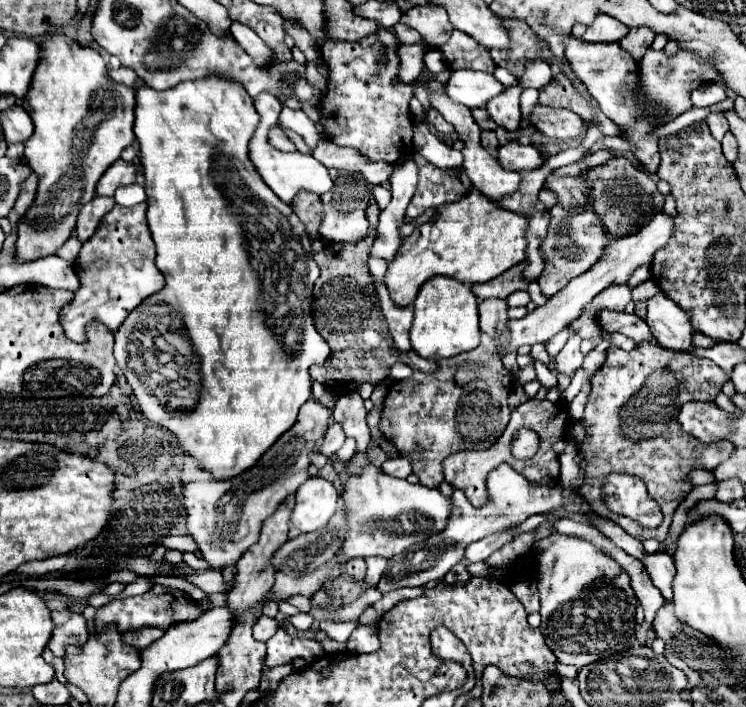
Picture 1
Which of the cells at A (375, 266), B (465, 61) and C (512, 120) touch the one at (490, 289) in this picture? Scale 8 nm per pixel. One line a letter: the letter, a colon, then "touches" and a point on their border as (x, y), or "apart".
A: apart
B: apart
C: apart

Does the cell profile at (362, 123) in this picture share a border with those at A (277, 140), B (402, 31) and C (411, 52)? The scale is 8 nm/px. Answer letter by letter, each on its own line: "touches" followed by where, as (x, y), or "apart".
A: apart
B: touches (396, 37)
C: touches (398, 66)

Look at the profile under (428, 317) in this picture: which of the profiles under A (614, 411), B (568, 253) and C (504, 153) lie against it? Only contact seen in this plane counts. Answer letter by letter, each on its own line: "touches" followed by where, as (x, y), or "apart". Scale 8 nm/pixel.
A: apart
B: apart
C: apart

